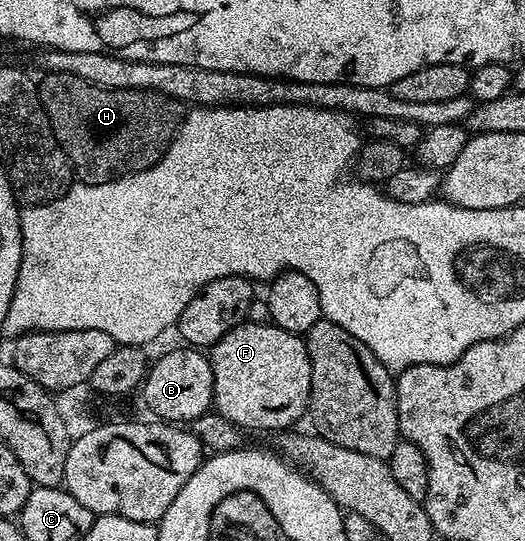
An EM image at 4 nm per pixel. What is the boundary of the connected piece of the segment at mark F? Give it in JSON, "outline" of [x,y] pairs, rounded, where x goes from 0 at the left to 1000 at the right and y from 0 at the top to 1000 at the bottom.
{"outline":[[[472,593],[444,604],[402,643],[406,673],[406,752],[419,773],[448,787],[482,797],[533,800],[556,791],[589,758],[592,726],[592,667],[571,617],[522,604],[518,595],[482,599]]]}

